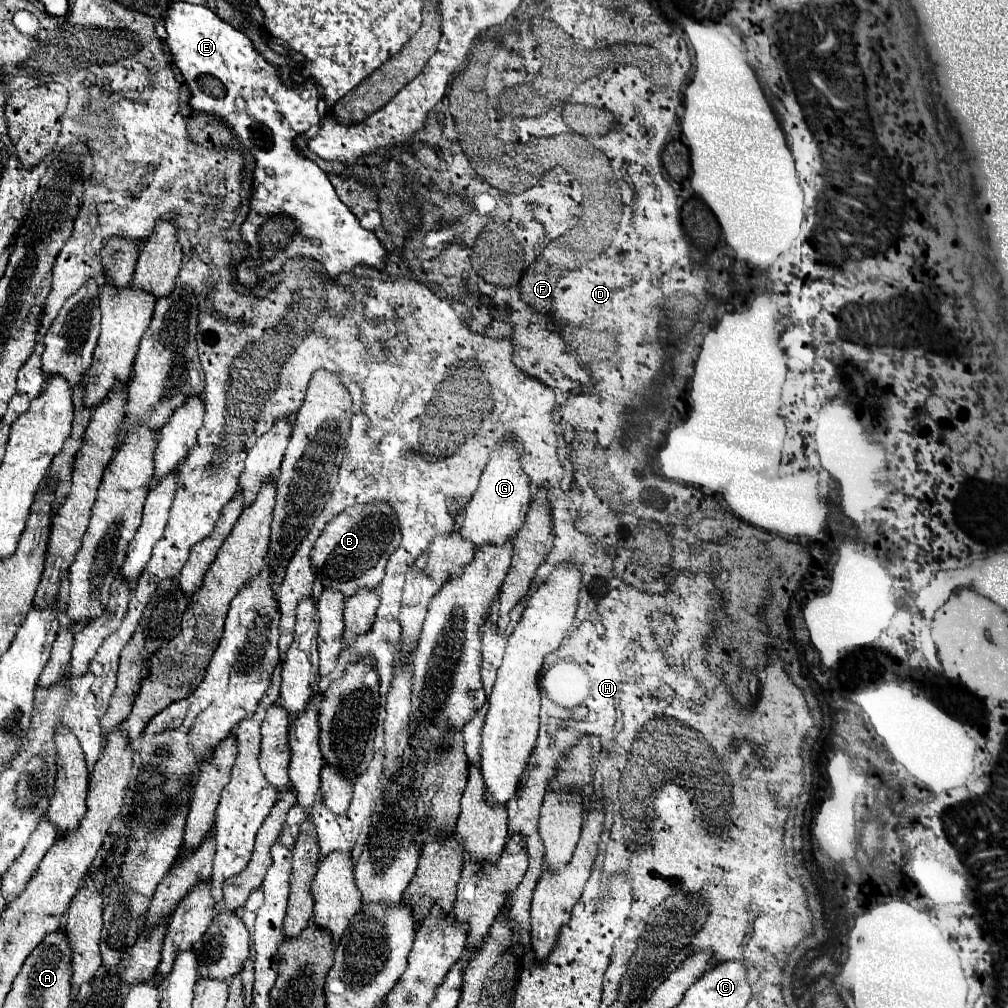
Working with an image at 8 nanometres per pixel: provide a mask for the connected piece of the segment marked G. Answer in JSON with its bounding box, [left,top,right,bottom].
[458,440,532,550]

